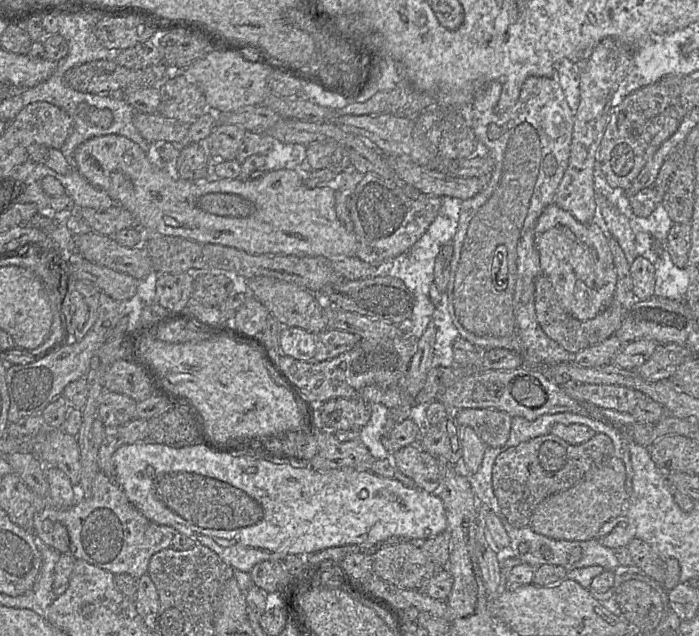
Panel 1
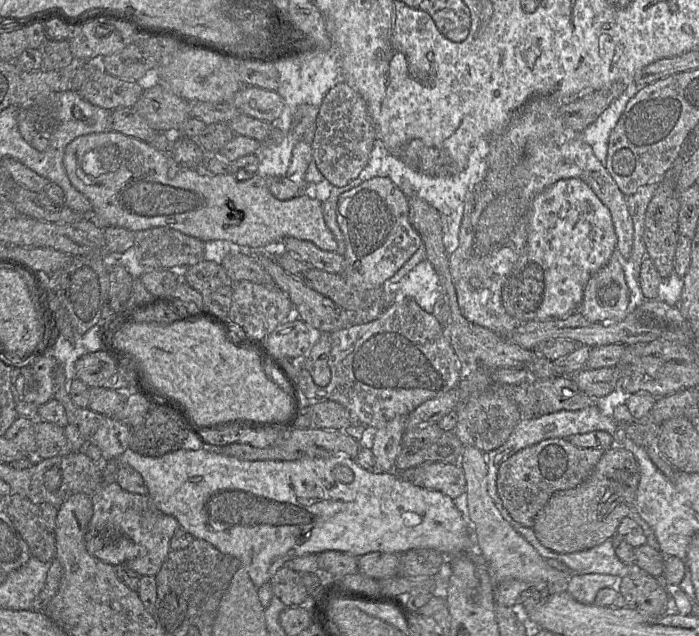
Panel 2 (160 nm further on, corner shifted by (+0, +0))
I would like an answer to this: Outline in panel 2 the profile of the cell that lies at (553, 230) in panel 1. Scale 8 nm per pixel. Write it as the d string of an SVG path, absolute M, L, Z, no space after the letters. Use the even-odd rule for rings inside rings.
M615 249L609 262L591 276L584 287L578 312L591 322L617 322L629 313L629 289L623 269L624 259Z

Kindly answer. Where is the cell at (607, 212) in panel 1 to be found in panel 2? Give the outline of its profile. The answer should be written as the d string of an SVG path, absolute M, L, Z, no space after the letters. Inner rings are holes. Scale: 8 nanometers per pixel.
M531 97L515 114L503 134L489 142L487 171L469 193L457 249L449 256L449 270L463 316L470 322L491 330L499 336L511 334L523 322L510 316L502 304L502 288L521 257L527 244L527 224L534 198L559 180L577 178L584 181L609 209L617 236L616 250L626 261L630 260L633 246L633 222L624 195L606 167L594 155L592 148L579 137L567 138L561 119L560 107L553 98Z

